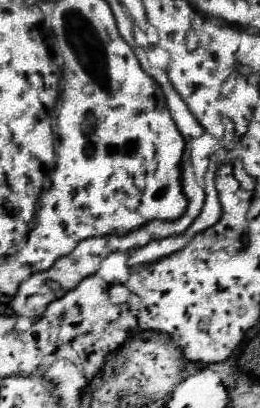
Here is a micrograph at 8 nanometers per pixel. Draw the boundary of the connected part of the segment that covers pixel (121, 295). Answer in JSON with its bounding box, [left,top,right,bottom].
[102,278,130,306]

